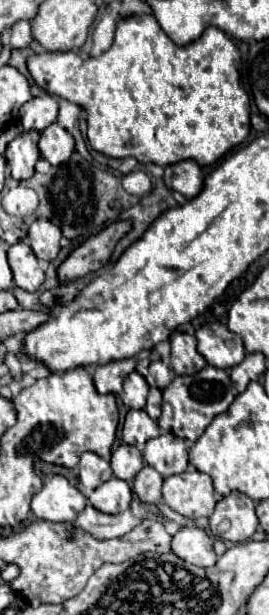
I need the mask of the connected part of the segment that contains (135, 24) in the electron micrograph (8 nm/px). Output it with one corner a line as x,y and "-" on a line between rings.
129,16
117,22
111,50
97,58
83,60
77,52
43,52
27,60
33,80
47,92
79,104
87,114
89,144
111,158
133,156
139,162
169,166
181,160
195,160
199,166
213,166
249,134
249,96
239,80
235,58
239,50
219,28
205,28
197,42
177,46
161,30
155,16

